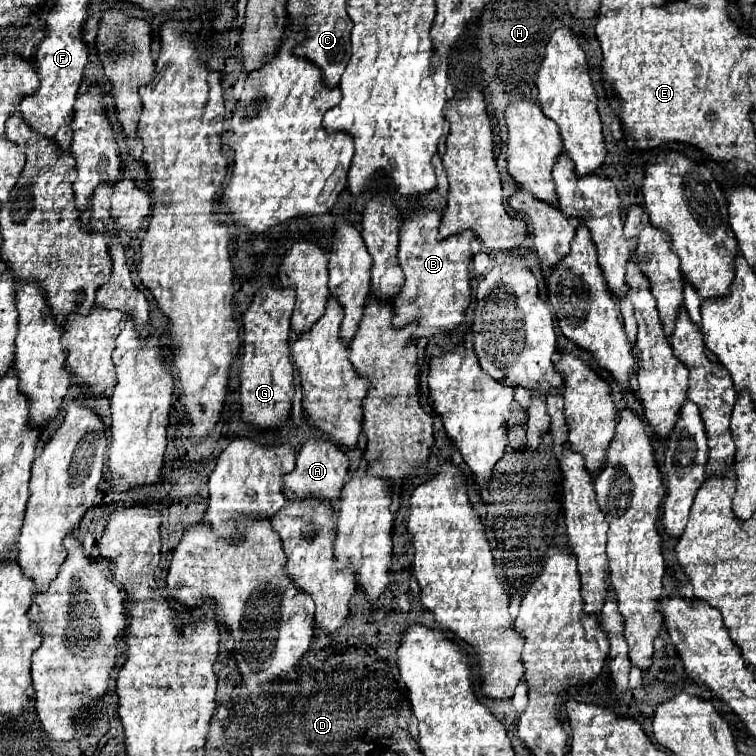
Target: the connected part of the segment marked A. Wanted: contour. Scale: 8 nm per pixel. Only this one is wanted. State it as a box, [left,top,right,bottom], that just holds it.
[283,437,349,501]

